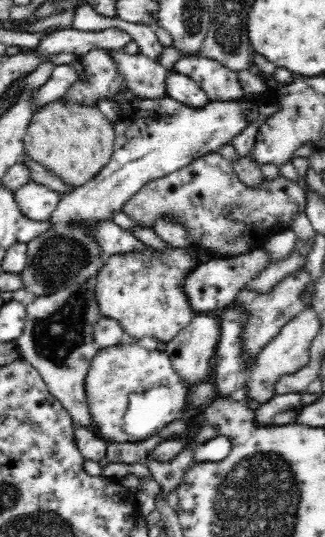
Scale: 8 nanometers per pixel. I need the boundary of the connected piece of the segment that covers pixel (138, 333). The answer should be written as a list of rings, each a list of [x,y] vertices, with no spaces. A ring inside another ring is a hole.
[[[171,247],[165,251],[148,249],[148,253],[131,253],[109,256],[106,264],[96,275],[93,299],[98,306],[99,317],[111,318],[121,326],[127,340],[157,339],[158,342],[171,341],[187,327],[196,316],[196,312],[189,306],[185,292],[179,288],[179,281],[185,273],[196,268],[199,262],[192,257],[192,248]]]

